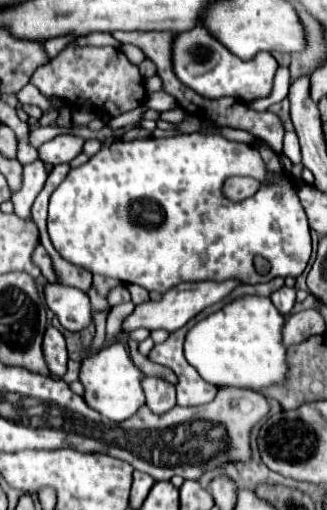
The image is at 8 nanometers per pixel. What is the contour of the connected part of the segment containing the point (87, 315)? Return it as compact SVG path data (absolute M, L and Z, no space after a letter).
M50 283L44 289L46 303L60 319L60 325L68 331L82 331L92 323L92 305L86 293L64 287L58 283Z

